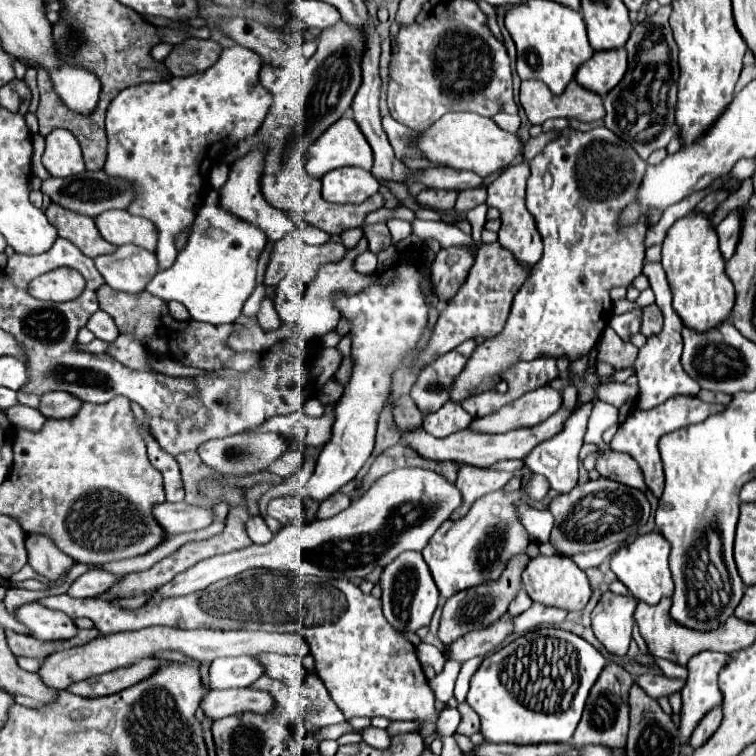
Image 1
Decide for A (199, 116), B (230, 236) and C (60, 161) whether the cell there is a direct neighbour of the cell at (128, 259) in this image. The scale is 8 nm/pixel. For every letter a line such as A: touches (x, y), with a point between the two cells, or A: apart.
A: touches (156, 260)
B: touches (149, 280)
C: apart

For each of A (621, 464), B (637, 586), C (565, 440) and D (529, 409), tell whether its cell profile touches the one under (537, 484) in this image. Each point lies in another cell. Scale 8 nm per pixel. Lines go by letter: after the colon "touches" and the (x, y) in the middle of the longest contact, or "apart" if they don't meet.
A: apart
B: apart
C: touches (545, 477)
D: apart

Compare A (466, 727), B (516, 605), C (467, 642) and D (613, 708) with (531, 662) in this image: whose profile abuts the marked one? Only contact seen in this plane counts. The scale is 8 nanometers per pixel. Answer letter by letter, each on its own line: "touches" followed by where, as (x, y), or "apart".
A: touches (475, 713)
B: apart
C: touches (496, 649)
D: touches (585, 701)

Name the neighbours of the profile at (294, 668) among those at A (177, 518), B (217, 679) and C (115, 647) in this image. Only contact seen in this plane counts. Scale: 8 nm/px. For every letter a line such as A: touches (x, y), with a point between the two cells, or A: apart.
A: apart
B: touches (263, 663)
C: touches (279, 653)

